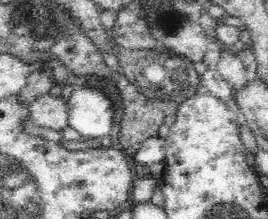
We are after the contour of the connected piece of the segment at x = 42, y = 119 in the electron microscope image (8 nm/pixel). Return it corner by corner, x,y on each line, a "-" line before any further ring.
45,94
39,96
29,106
31,122
51,130
69,127
68,101
59,96

